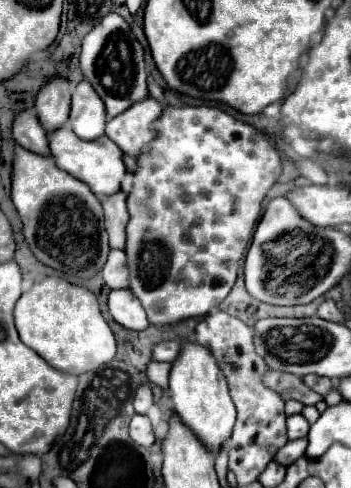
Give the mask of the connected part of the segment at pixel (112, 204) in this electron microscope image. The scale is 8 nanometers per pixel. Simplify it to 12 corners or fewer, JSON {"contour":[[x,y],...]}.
{"contour":[[125,192],[101,200],[109,244],[125,250]]}

